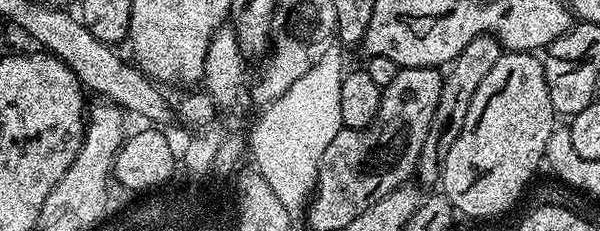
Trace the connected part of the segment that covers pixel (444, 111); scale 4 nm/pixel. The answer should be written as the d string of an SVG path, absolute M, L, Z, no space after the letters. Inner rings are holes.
M477 34L447 67L442 84L442 96L438 96L438 108L434 112L434 120L430 120L430 132L426 132L426 144L422 144L422 152L416 165L415 177L420 178L421 187L435 187L439 183L440 173L446 164L446 152L450 152L454 140L458 140L458 132L462 132L466 112L470 112L470 100L474 100L474 92L478 92L482 80L486 80L486 72L490 72L490 68L498 64L501 53L502 47L496 38L490 34Z

